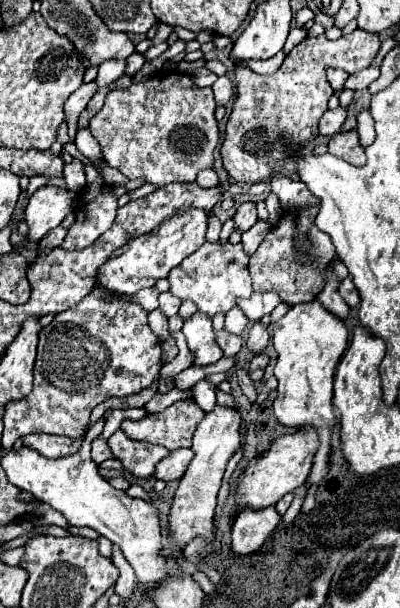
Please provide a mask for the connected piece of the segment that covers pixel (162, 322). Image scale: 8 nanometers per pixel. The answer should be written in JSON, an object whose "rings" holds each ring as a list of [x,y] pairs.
{"rings":[[[157,309],[157,311],[151,311],[149,313],[149,325],[151,325],[151,329],[153,329],[153,333],[161,339],[161,341],[165,341],[167,337],[169,337],[169,327],[167,327],[167,317]]]}

